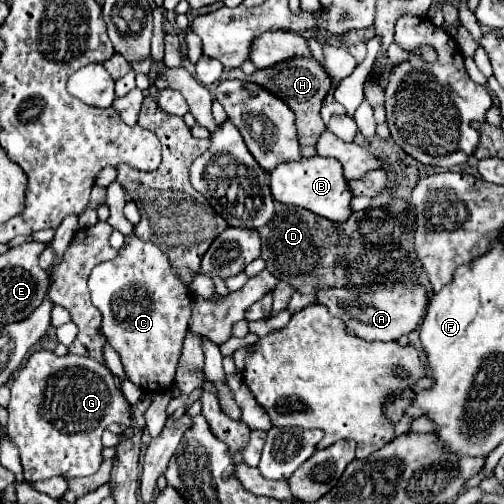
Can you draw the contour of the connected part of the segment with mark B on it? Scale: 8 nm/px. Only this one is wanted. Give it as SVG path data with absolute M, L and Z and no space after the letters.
M315 156L315 158L303 158L299 162L279 164L273 172L269 172L269 180L271 180L271 184L269 184L271 194L281 204L307 208L313 214L333 220L337 224L343 224L353 214L353 208L351 208L353 196L349 192L349 186L347 186L339 160Z

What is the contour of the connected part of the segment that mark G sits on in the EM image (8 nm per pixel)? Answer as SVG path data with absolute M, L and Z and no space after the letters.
M39 350L29 356L25 366L17 372L15 380L11 382L11 402L7 406L9 410L9 436L19 446L21 452L21 464L23 464L23 476L27 482L43 480L51 476L63 476L63 478L81 478L91 476L101 466L101 434L113 424L121 424L125 428L131 428L131 404L127 398L119 392L113 374L93 358L65 354L55 356L49 350Z

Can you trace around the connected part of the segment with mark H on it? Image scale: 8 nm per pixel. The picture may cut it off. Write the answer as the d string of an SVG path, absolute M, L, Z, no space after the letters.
M311 56L311 58L297 58L293 64L289 62L287 66L275 66L269 70L257 70L253 76L245 76L241 72L241 76L237 76L239 68L229 70L227 78L245 78L249 82L261 84L263 88L267 88L269 92L275 92L279 98L283 98L287 102L287 106L295 112L297 116L297 134L299 134L299 142L303 146L315 146L317 144L317 136L321 136L321 132L325 132L325 124L321 120L321 106L323 100L331 88L331 80L327 76L327 72L323 70L323 66Z

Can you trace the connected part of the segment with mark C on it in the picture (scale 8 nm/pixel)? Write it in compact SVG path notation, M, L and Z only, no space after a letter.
M131 232L115 260L93 268L89 292L95 308L103 314L101 330L119 354L127 378L149 394L169 392L183 340L189 332L193 298L191 290L177 278L165 252Z

